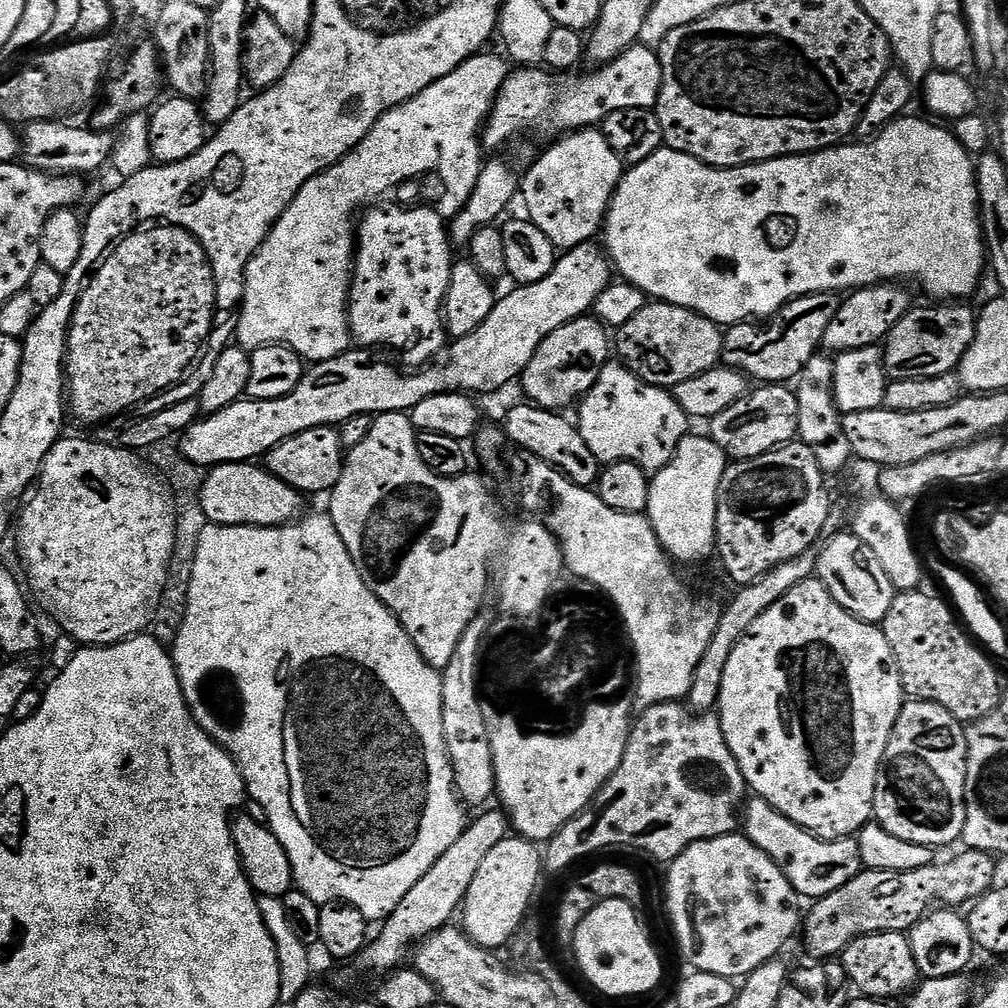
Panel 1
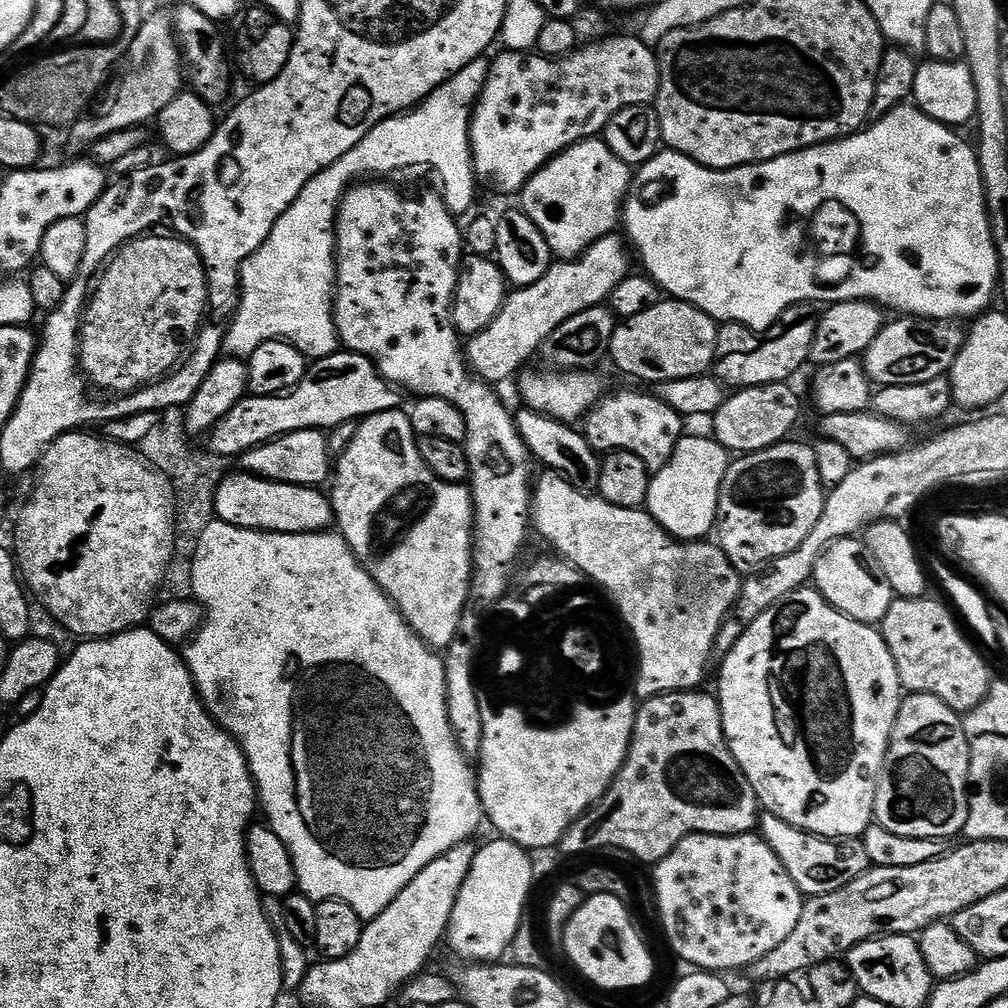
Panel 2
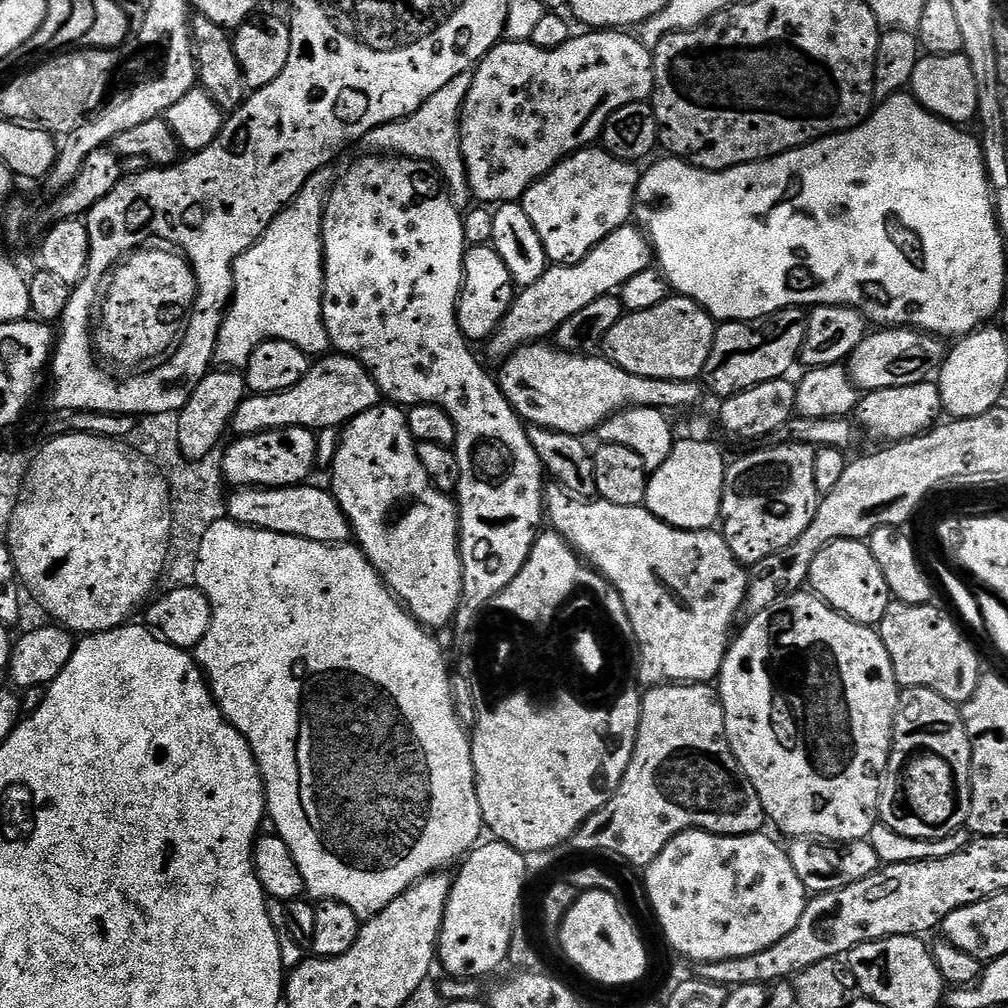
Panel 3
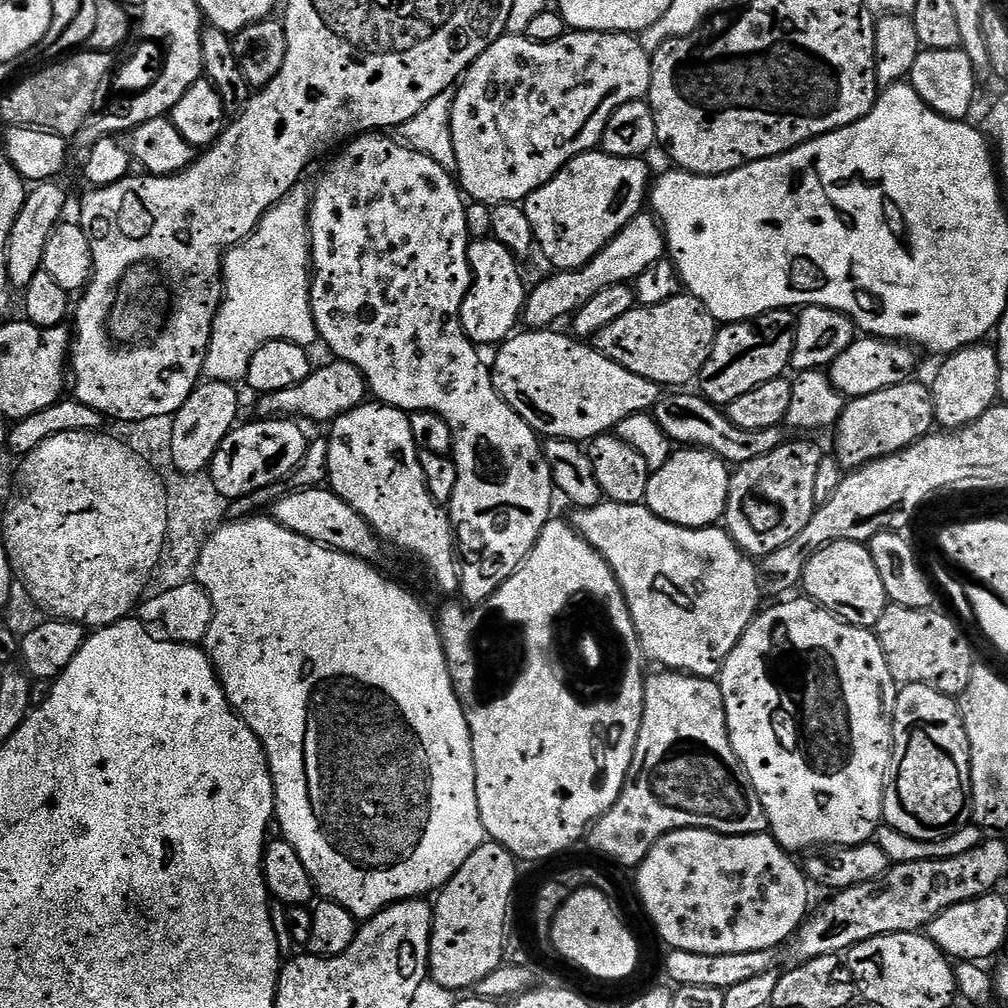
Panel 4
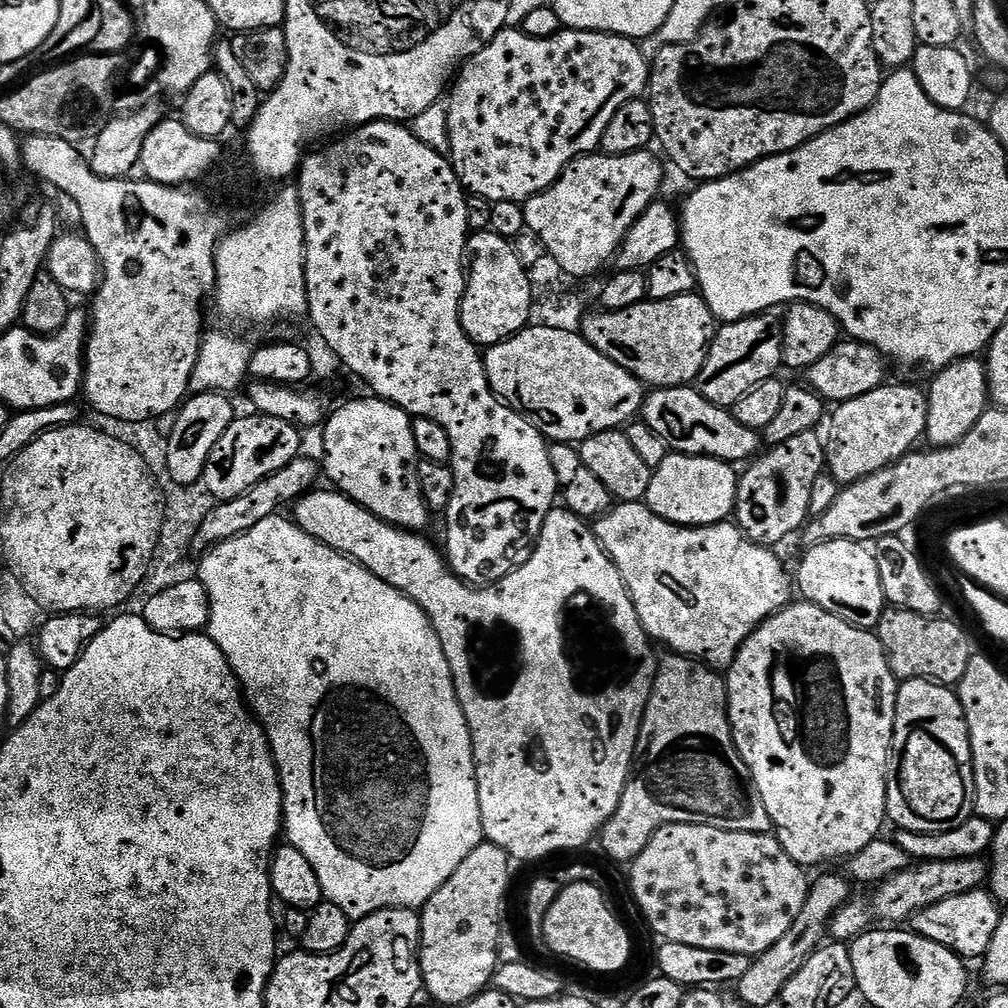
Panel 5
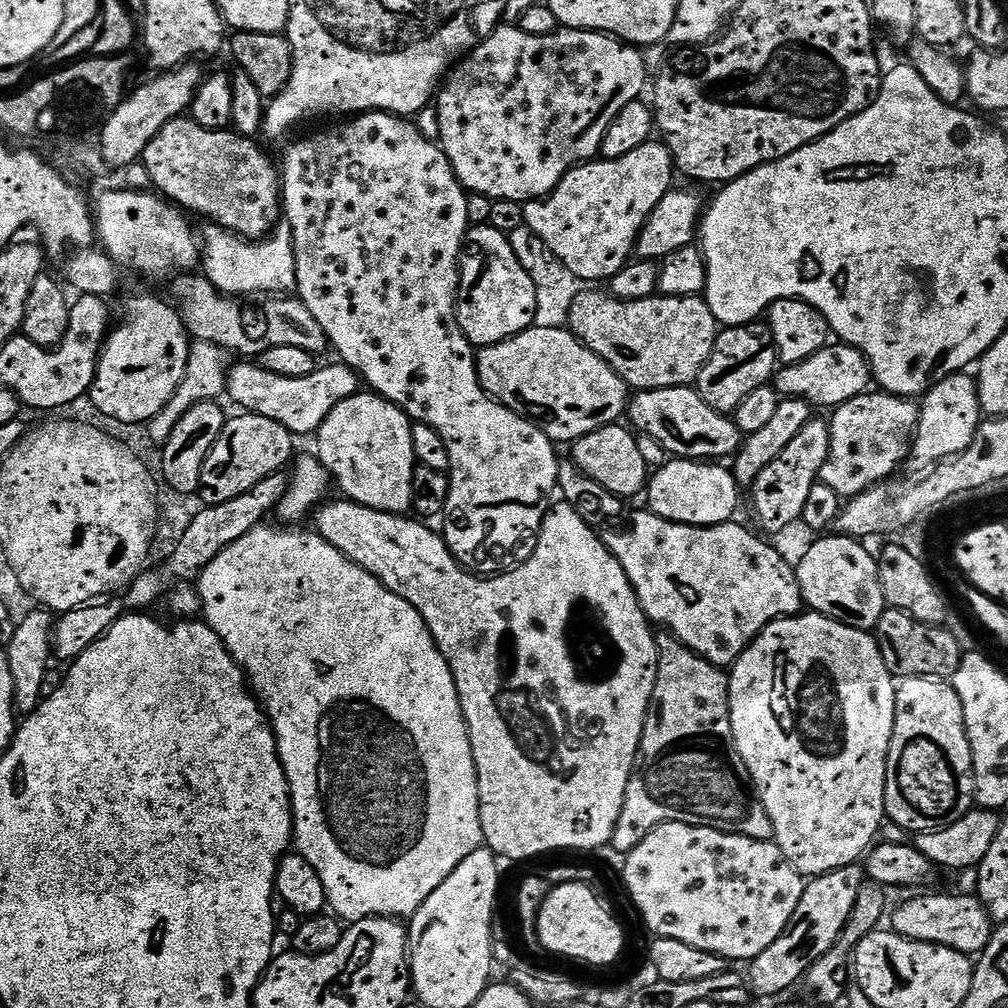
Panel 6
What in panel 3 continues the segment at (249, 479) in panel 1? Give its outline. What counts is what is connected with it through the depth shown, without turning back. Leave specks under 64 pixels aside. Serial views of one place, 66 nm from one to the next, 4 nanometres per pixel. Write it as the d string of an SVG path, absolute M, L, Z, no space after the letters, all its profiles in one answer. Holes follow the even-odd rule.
M305 482L298 484L294 488L241 488L233 491L227 497L227 519L233 520L236 524L245 524L247 528L261 528L267 532L277 532L278 534L286 534L287 536L297 536L298 538L306 538L310 542L322 542L323 544L347 544L353 539L352 523L346 518L346 514L342 510L342 506L336 501L336 497L331 491L320 488L311 488L311 483Z

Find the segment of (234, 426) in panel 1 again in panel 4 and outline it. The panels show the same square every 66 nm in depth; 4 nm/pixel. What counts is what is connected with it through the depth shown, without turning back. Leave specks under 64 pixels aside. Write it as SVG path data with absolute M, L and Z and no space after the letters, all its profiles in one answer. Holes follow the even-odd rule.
M642 210L626 227L619 232L608 245L586 266L571 270L560 270L549 280L544 280L536 289L527 293L524 301L522 320L529 329L548 330L555 320L571 317L598 290L606 290L606 286L618 286L635 282L654 262L665 259L666 241L664 229L651 211ZM336 360L332 364L324 364L317 367L307 378L298 386L290 386L286 390L269 392L261 395L259 415L264 418L301 418L305 416L308 420L325 420L331 422L337 420L342 414L354 410L358 405L365 403L369 399L370 389L368 381L364 379L363 374L353 364L348 364L344 360Z

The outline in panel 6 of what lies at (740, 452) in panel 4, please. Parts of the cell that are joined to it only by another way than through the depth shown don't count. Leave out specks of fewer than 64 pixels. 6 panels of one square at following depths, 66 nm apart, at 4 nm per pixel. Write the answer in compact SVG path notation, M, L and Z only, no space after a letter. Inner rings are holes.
M692 386L637 391L631 397L626 416L632 419L631 427L640 436L654 438L654 442L662 445L672 458L720 462L725 459L723 456L732 458L740 451L742 433L735 419L714 410L714 406L706 406L700 393Z

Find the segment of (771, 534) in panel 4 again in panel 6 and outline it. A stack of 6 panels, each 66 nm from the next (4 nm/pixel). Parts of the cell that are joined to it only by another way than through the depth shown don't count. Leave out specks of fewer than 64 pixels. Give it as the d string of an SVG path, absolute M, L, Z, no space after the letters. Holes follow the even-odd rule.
M814 418L802 426L802 431L794 437L794 442L762 470L755 483L750 486L752 508L756 511L756 520L768 532L780 532L792 523L800 520L802 510L806 507L806 497L820 479L820 471L830 450L829 421Z

